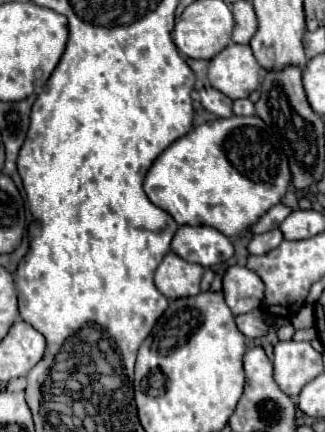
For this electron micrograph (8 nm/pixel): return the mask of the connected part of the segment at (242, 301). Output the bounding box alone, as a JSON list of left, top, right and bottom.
[222,266,264,314]

